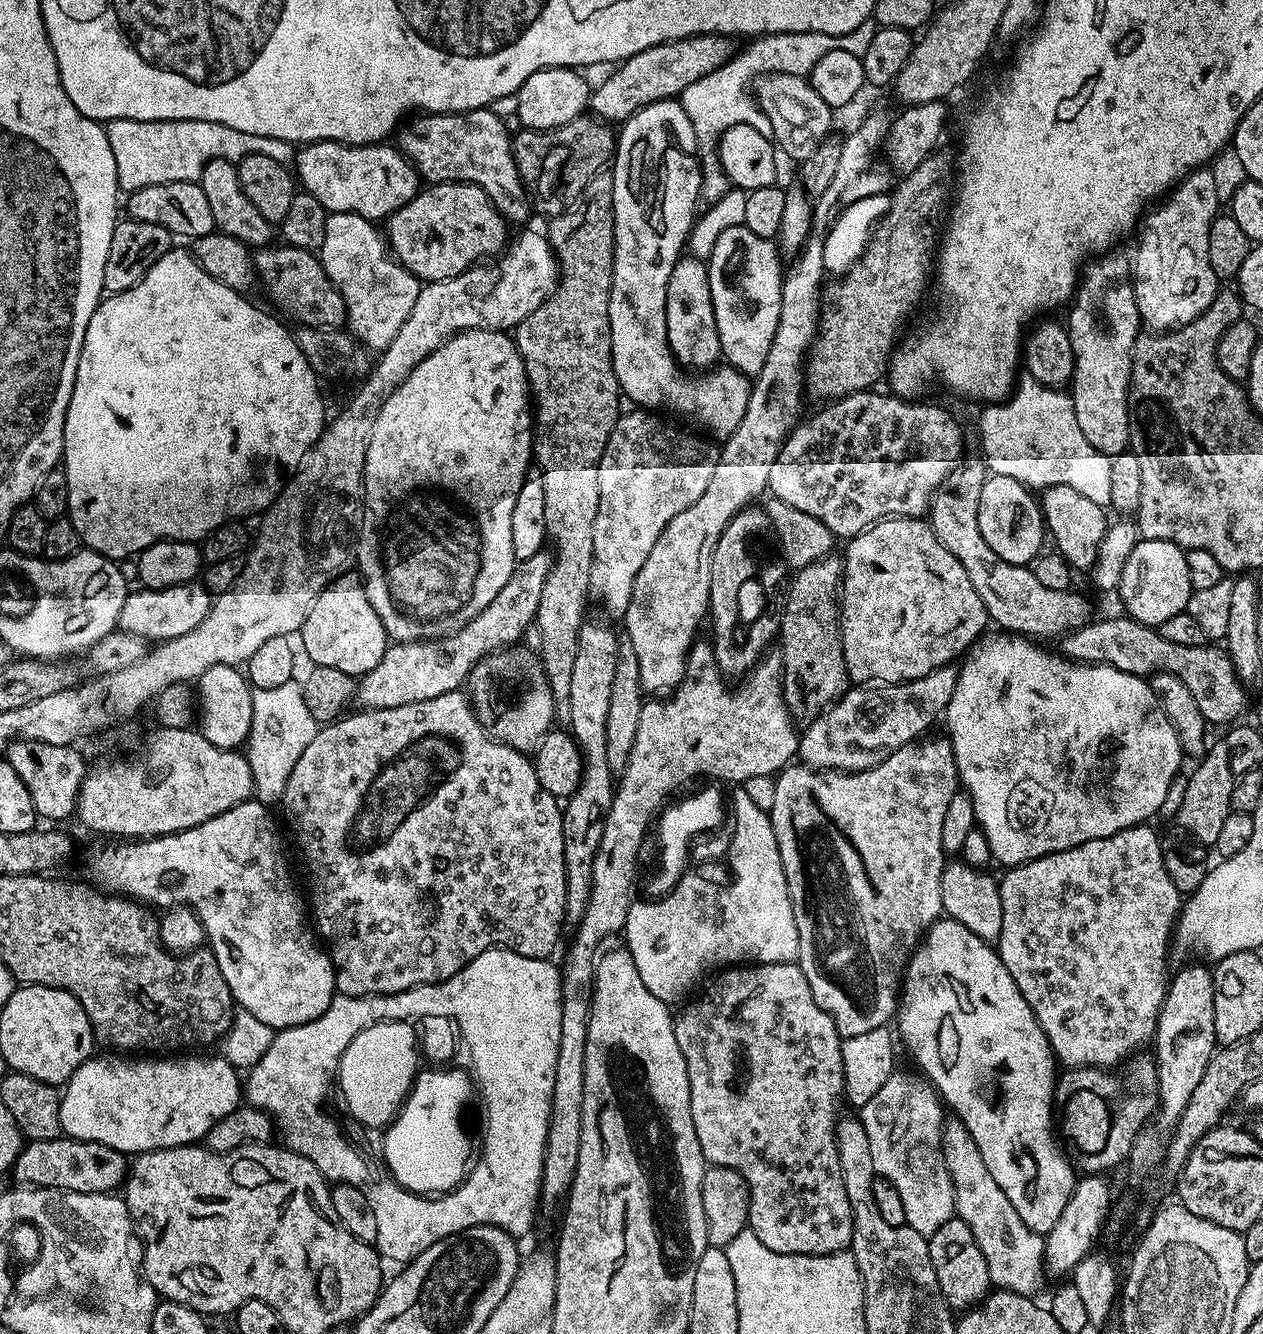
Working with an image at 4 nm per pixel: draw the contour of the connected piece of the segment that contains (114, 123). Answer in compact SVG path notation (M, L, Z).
M114 119L105 125L105 132L114 153L117 187L126 194L166 182L197 183L204 165L212 160L237 164L252 153L262 153L280 165L291 167L295 163L296 148L291 141L243 133L224 123Z

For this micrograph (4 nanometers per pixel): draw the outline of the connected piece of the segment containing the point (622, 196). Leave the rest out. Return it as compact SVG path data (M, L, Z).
M679 99L659 100L650 106L642 106L629 120L625 120L619 125L616 137L616 151L610 161L610 171L614 182L614 274L612 275L612 285L610 286L610 330L612 331L612 365L614 374L620 383L621 393L633 400L633 405L644 410L660 410L656 408L669 408L676 416L681 416L684 420L689 420L692 424L697 424L700 428L705 428L708 432L713 432L720 442L728 439L738 430L738 422L742 422L742 417L746 414L746 402L750 402L752 386L749 377L745 376L736 368L731 366L713 367L711 370L701 371L699 374L685 374L681 365L677 364L676 357L672 355L668 345L668 331L666 330L666 286L670 282L670 274L674 266L682 259L688 243L688 237L692 234L692 226L698 216L696 199L702 196L702 164L696 161L698 145L694 126L686 114L686 110L681 106Z

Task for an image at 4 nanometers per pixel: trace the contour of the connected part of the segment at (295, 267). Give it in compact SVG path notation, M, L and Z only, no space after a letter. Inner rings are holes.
M257 247L252 261L259 287L264 287L265 294L285 312L283 315L289 321L297 320L295 323L305 328L343 329L348 318L346 302L321 266L319 255L304 248L272 247Z

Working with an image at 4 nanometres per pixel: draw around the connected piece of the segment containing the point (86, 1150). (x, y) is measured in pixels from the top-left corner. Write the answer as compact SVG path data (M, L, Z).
M28 1140L14 1165L21 1185L34 1188L61 1188L67 1192L115 1193L128 1179L130 1160L127 1155L110 1146L89 1140Z

